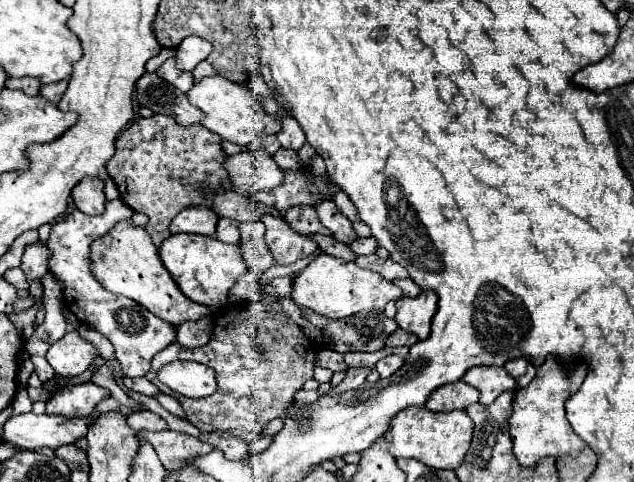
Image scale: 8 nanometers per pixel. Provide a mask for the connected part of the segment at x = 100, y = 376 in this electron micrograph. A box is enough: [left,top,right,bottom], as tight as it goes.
[91,365,145,411]

